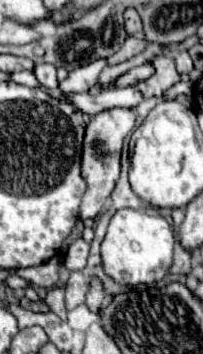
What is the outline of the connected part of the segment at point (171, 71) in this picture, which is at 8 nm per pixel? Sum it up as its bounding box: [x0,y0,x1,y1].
[134,57,180,97]

